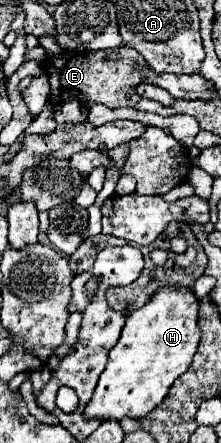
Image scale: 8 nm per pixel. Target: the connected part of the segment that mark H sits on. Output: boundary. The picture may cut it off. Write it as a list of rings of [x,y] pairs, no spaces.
[[[191,289],[157,291],[149,303],[133,311],[117,345],[109,351],[109,363],[101,373],[93,399],[85,407],[85,419],[141,419],[169,393],[173,381],[183,375],[199,345],[199,301]]]

